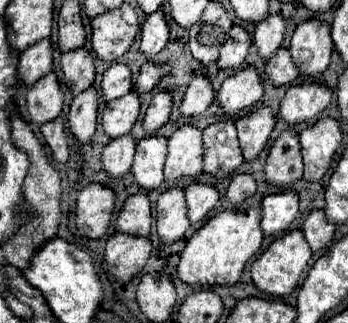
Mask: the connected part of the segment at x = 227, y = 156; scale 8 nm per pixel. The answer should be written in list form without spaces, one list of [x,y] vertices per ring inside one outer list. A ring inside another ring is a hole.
[[[215,122],[203,130],[203,172],[221,180],[243,162],[235,122]]]

